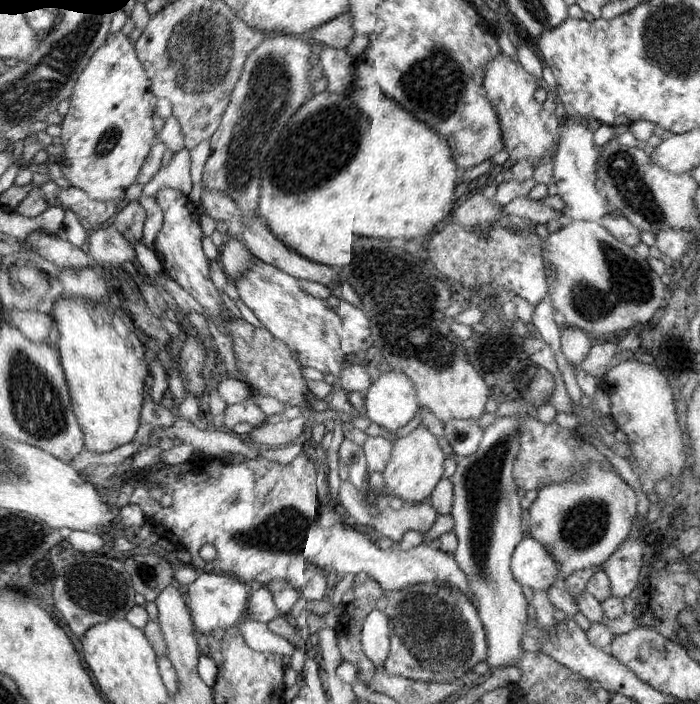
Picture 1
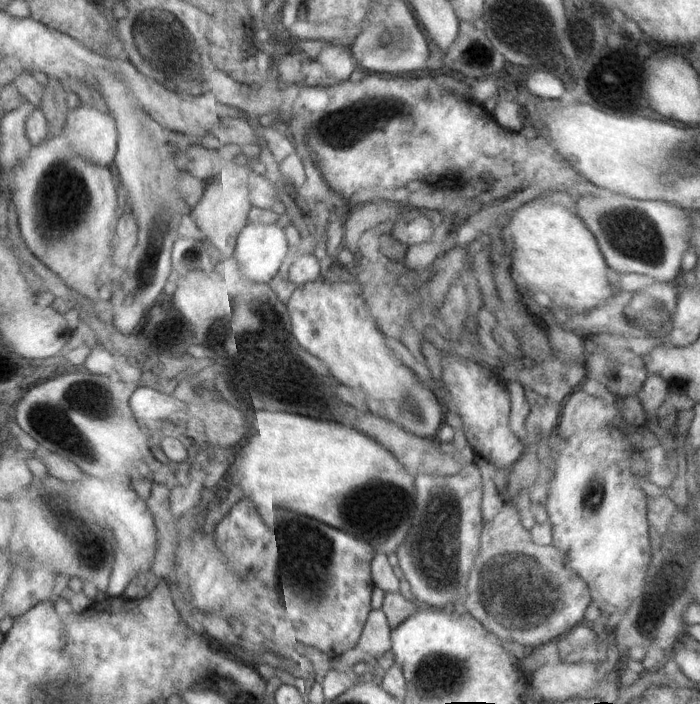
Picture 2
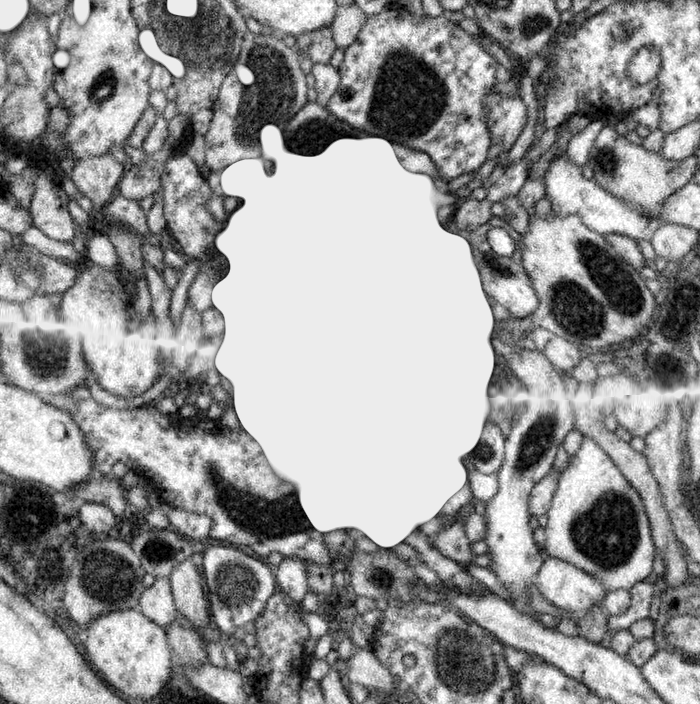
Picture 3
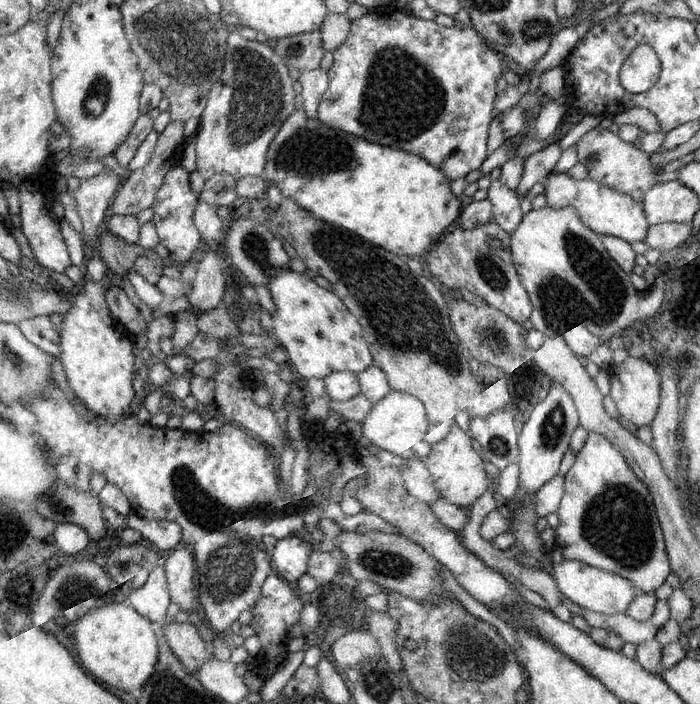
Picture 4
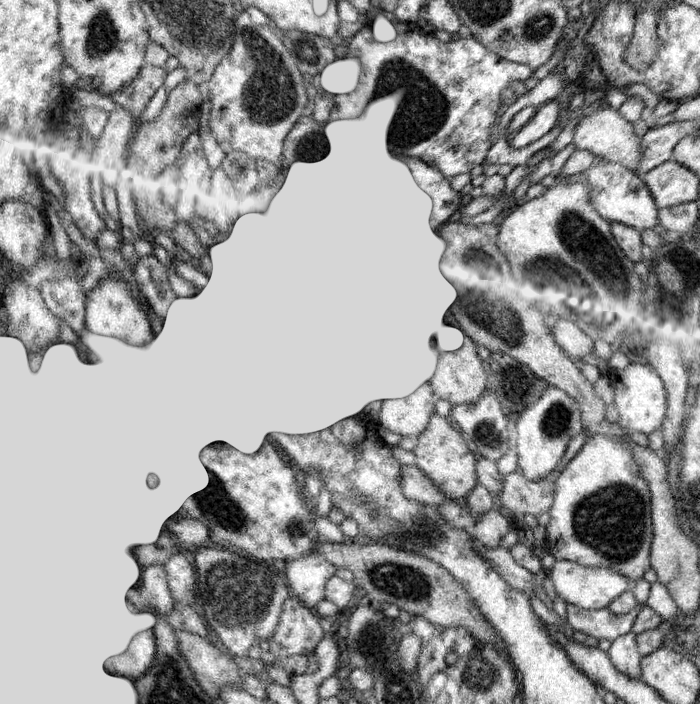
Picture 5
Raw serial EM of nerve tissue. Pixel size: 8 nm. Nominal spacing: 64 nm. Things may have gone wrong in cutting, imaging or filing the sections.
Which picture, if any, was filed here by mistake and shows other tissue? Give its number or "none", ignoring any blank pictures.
none

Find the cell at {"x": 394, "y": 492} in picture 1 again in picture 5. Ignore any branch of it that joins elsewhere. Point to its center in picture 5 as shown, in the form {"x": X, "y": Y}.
{"x": 443, "y": 456}

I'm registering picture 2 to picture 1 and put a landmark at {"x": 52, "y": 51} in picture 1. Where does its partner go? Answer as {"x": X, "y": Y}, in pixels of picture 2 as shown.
{"x": 683, "y": 583}

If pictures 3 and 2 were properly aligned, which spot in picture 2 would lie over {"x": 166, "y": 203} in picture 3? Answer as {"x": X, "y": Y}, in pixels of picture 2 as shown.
{"x": 508, "y": 414}

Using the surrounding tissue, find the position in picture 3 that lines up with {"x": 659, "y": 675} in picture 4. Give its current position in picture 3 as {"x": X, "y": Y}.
{"x": 636, "y": 668}

